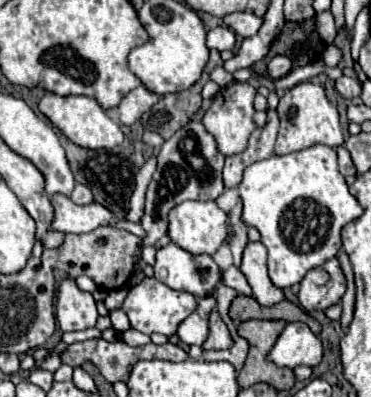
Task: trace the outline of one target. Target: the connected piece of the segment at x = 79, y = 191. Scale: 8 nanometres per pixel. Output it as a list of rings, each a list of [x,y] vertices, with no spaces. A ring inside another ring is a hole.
[[[76,184],[70,198],[74,200],[74,204],[90,204],[90,202],[92,202],[92,192],[90,192],[90,188],[84,186],[84,184]]]

